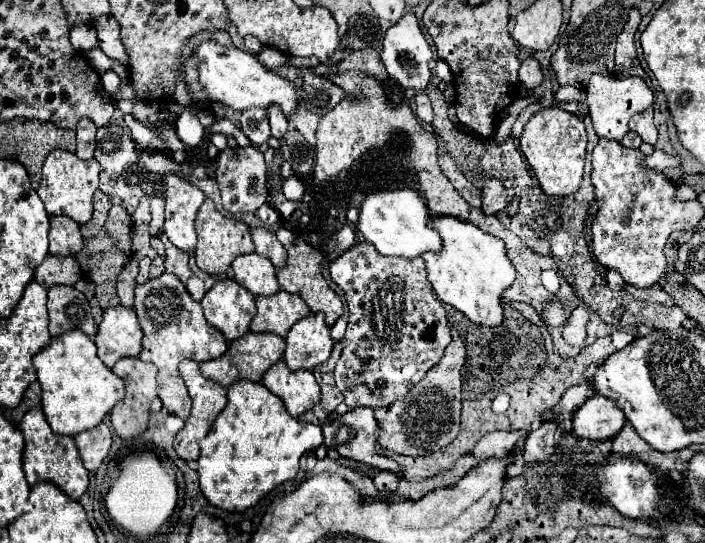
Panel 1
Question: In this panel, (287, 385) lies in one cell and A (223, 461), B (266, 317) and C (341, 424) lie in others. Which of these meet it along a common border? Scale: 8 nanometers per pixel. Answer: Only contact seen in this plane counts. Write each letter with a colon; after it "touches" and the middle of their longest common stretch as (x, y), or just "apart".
A: touches (279, 398)
B: apart
C: apart

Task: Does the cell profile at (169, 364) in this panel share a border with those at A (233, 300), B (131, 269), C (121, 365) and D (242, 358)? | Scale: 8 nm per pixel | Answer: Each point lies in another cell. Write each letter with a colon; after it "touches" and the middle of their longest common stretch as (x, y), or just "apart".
A: touches (211, 324)
B: touches (134, 295)
C: touches (154, 365)
D: touches (218, 356)

